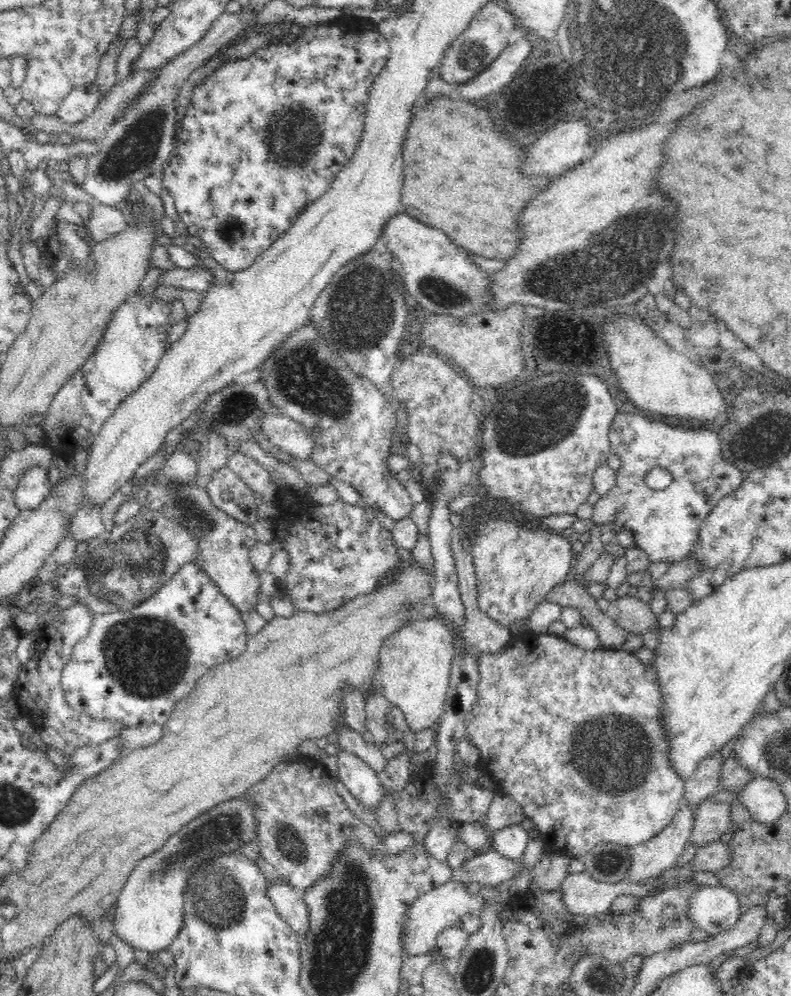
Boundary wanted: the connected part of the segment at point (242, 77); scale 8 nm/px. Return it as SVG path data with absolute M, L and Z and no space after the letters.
M342 17L341 20L329 24L314 24L308 28L298 29L300 38L290 44L270 43L254 51L248 58L235 59L231 57L228 63L218 70L214 70L205 81L200 82L190 98L184 118L181 119L179 144L176 144L169 160L160 168L163 176L163 188L166 188L174 198L175 207L184 222L188 232L197 236L212 255L212 258L224 269L232 272L248 268L270 245L280 238L300 216L303 209L320 198L331 186L336 175L346 166L356 148L360 144L360 137L364 130L365 104L369 97L372 84L384 71L391 53L386 38L378 31L377 24L362 18Z

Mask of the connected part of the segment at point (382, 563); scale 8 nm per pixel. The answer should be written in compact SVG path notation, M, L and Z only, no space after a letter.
M338 500L332 505L314 504L310 516L292 518L294 526L278 531L278 540L289 553L290 568L286 578L281 582L284 592L288 595L294 608L323 613L339 607L343 602L355 596L372 592L387 576L400 568L403 551L398 550L392 532L388 531L368 513L362 504L350 505Z

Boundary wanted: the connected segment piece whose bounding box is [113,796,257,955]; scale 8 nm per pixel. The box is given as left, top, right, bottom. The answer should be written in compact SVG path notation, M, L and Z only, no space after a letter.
M245 796L244 799L230 799L217 804L198 815L187 825L184 825L175 835L169 836L164 846L158 849L158 852L154 852L154 854L146 856L144 860L140 860L130 873L130 876L128 876L128 880L125 881L116 902L113 932L116 932L116 935L122 941L126 941L128 945L134 947L134 950L142 949L155 955L160 951L168 950L172 941L178 936L182 926L184 918L184 888L188 886L190 876L204 862L208 862L208 860L218 856L224 856L224 854L240 852L244 844L257 842L254 810L256 810L256 803L248 801Z

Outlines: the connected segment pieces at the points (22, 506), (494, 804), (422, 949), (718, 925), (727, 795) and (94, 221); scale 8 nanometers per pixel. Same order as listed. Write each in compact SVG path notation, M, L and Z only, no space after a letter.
M32 466L22 476L14 492L19 511L39 508L51 494L52 484L48 468Z
M496 792L494 800L490 803L485 825L490 834L502 830L506 826L520 824L524 820L524 813L520 805L503 792Z
M457 877L447 883L432 888L419 896L408 910L406 916L404 943L407 956L427 955L436 951L438 935L446 928L455 926L464 914L482 914L482 906L486 899L477 891L477 888L466 887Z
M700 886L690 896L688 918L712 937L732 928L741 913L739 898L726 887Z
M718 786L714 793L697 806L692 834L690 834L687 844L696 844L701 847L713 840L720 839L722 834L730 831L732 823L730 807L734 806L736 802L739 802L736 791Z
M99 204L93 207L91 217L84 221L84 225L89 227L93 242L100 242L114 234L124 232L124 228L128 228L129 218L125 206Z

